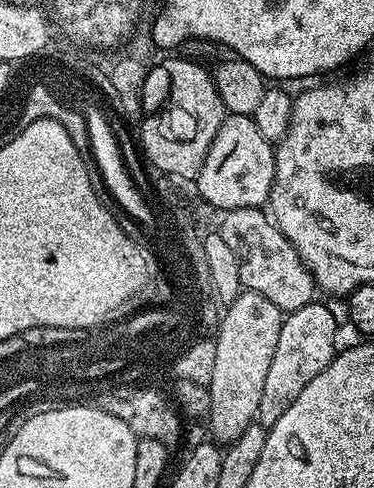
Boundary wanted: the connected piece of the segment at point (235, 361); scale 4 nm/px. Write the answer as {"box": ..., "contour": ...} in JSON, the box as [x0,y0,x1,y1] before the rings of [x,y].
{"box":[209,291,284,442],"contour":[[[250,291],[240,292],[226,306],[214,338],[216,355],[209,384],[209,433],[216,442],[235,441],[237,435],[241,435],[241,431],[258,418],[261,387],[265,387],[265,375],[269,371],[269,363],[273,363],[273,351],[277,351],[277,335],[281,335],[284,316],[283,310],[269,303],[265,295]]]}

